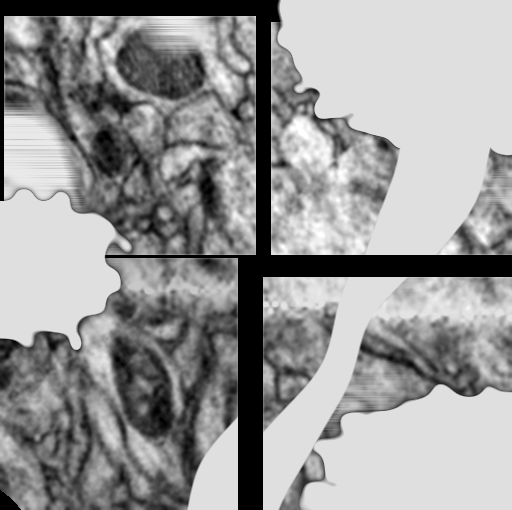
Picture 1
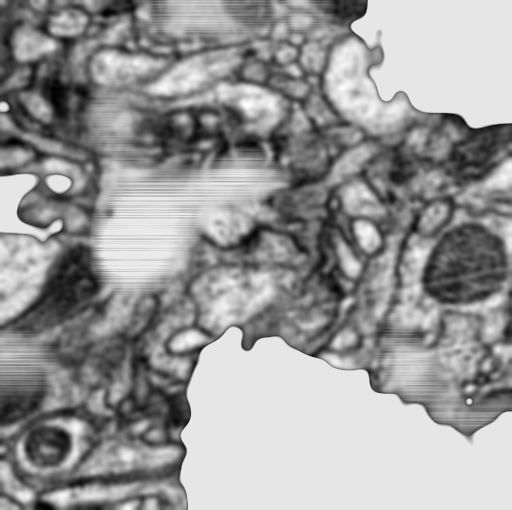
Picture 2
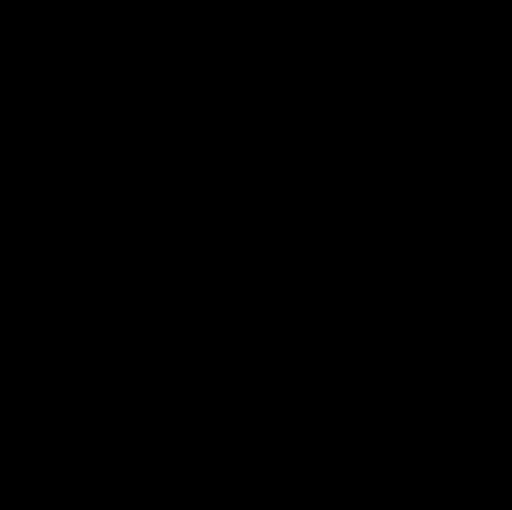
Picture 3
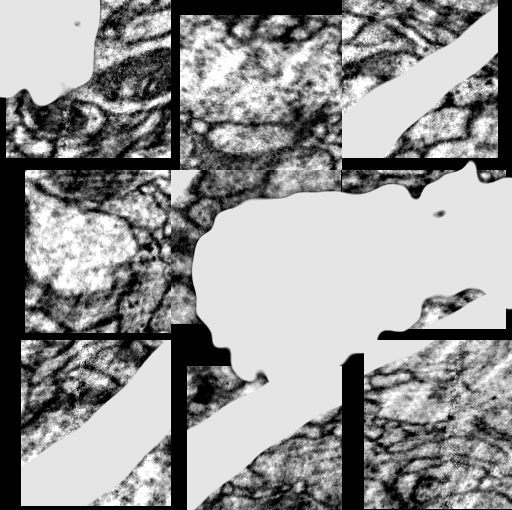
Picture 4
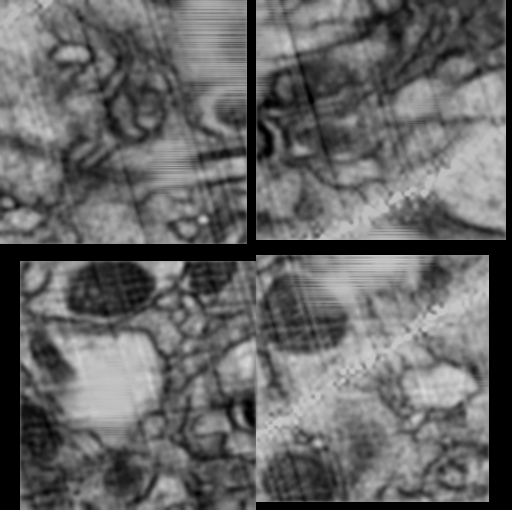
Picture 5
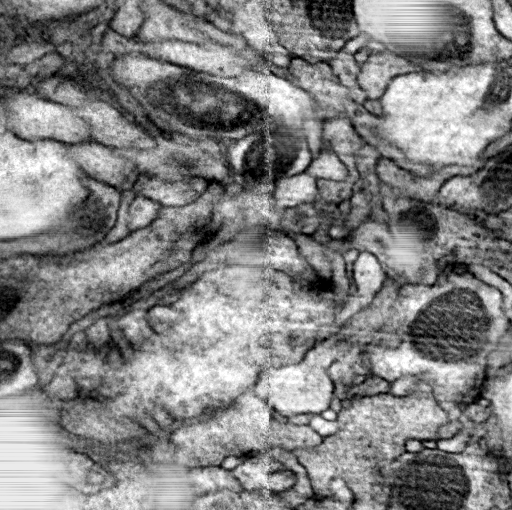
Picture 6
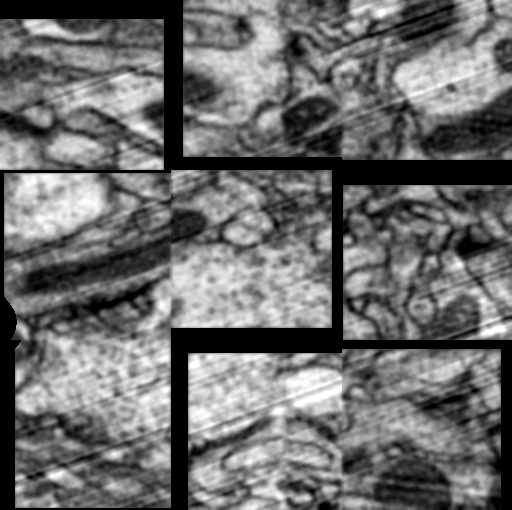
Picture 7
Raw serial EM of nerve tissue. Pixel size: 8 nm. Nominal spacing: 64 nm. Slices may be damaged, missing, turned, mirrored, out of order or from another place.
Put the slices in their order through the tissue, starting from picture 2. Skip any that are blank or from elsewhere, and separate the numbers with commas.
2, 5, 6, 1, 4, 7

